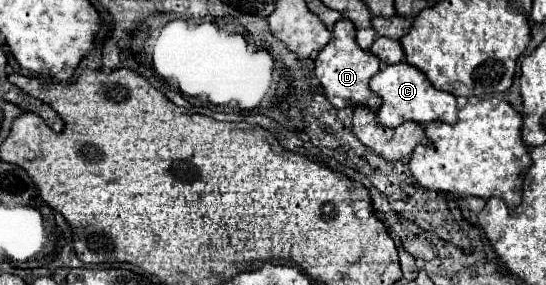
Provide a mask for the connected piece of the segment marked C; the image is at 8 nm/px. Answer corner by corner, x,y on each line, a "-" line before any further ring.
406,61
382,67
370,81
370,89
384,99
384,103
378,111
378,121
384,127
398,127
404,121
416,121
422,125
432,123
432,121
444,121
444,123
458,121
456,97
452,93
434,89
432,83
428,81
428,77

